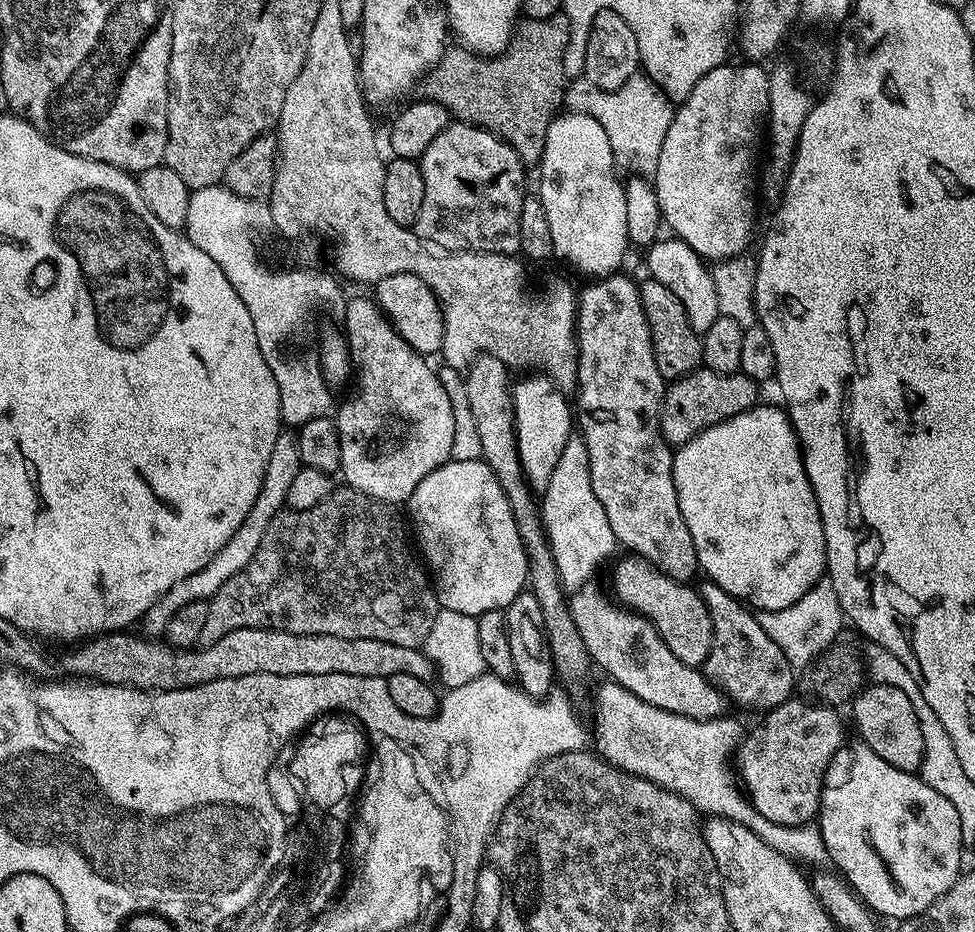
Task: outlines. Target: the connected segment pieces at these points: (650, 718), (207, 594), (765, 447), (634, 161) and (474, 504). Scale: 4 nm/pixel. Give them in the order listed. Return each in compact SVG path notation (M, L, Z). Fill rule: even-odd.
M605 679L603 683L596 692L600 699L596 724L600 727L598 752L608 763L634 776L646 778L668 792L678 793L701 813L724 816L754 830L762 842L793 862L820 864L816 866L829 863L826 842L822 842L822 834L815 823L787 828L778 822L770 822L770 818L762 818L762 814L758 814L742 791L730 765L746 732L740 729L738 721L731 720L731 715L716 716L713 720L686 718L682 714L650 706L650 702L642 702L615 680Z
M281 431L274 442L274 450L270 450L270 462L266 462L266 474L262 478L258 498L254 498L254 506L250 506L246 518L242 518L242 526L238 526L234 538L230 538L230 542L226 542L226 546L222 546L222 550L218 550L218 554L214 554L214 558L210 558L210 562L206 562L202 570L194 570L194 574L186 574L182 582L174 582L174 586L170 586L170 590L166 590L166 594L162 594L162 598L158 598L158 602L154 602L150 610L146 610L146 614L138 621L139 627L144 627L142 632L145 637L163 637L170 618L174 618L174 614L178 614L182 606L190 606L190 602L199 600L211 600L214 594L218 594L218 590L222 590L222 586L226 586L226 582L230 582L230 578L234 578L234 574L238 574L238 570L246 566L246 562L250 562L250 558L254 558L262 537L266 535L266 526L285 507L290 486L294 486L294 478L298 478L301 471L296 432Z
M761 403L748 412L734 414L734 418L726 418L706 430L702 430L690 442L679 445L672 457L672 473L674 474L674 490L678 494L678 510L682 510L682 518L686 522L686 530L694 538L696 563L701 573L705 572L711 583L722 586L726 594L733 596L753 610L760 612L773 612L786 610L786 606L794 606L802 594L806 594L820 580L825 579L828 559L826 558L826 534L822 530L822 518L818 510L818 502L814 498L814 490L810 486L810 478L804 469L804 453L800 451L800 439L788 413L783 407L771 408Z
M631 76L613 92L602 90L583 78L573 80L566 88L566 104L571 111L602 122L602 130L606 130L606 138L610 138L610 150L621 169L633 168L636 174L655 173L662 142L666 142L666 130L670 130L674 104L649 76Z
M451 459L447 464L438 466L438 470L426 474L426 478L418 482L414 494L406 501L406 507L409 516L407 519L410 524L412 519L411 527L414 532L416 527L416 532L420 535L419 551L434 581L436 599L440 601L441 609L478 617L487 612L506 610L510 602L514 602L514 598L525 591L528 584L528 552L518 534L510 502L498 478L494 478L494 470L490 470L483 459L470 462Z

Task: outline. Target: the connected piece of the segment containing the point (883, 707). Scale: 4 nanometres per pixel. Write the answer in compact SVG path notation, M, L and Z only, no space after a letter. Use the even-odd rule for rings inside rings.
M871 683L853 697L851 708L860 734L859 739L874 750L874 754L878 754L884 762L890 762L892 766L903 772L919 771L922 754L925 752L922 728L910 698L906 697L902 690L885 684Z

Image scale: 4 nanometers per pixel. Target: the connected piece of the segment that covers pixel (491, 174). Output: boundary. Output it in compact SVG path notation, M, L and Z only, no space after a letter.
M450 122L446 130L426 146L418 163L422 182L426 182L422 210L414 225L414 231L421 240L446 252L500 252L504 256L520 252L518 218L522 218L522 202L526 195L526 165L501 136L473 124Z

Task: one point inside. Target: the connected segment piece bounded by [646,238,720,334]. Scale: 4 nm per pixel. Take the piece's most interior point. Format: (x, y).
(685, 273)

